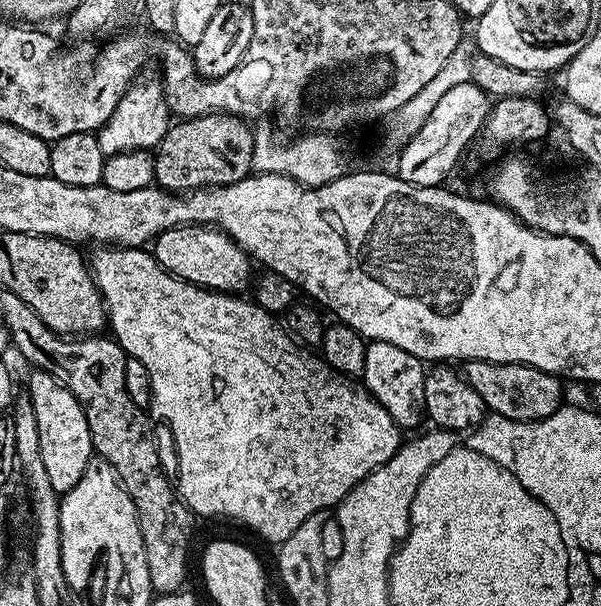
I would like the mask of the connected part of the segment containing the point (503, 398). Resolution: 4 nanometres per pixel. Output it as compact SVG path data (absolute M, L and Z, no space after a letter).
M466 361L463 376L483 399L490 414L516 421L541 421L550 417L563 404L561 398L562 378L555 373L539 371L530 365L519 363L495 363L494 361Z

